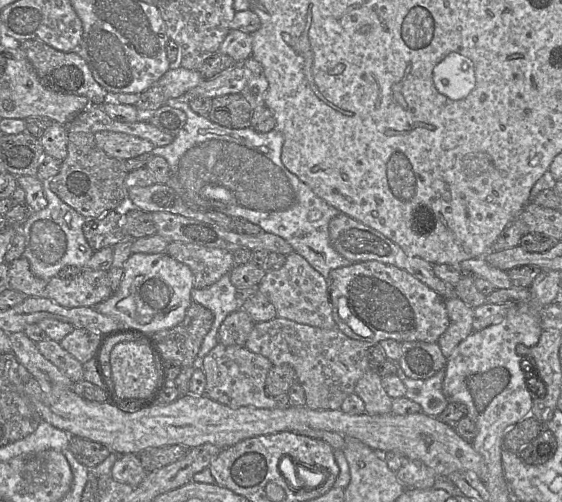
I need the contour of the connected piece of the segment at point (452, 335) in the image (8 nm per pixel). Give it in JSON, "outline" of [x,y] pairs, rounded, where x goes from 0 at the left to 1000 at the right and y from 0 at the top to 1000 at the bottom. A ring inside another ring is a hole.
{"outline":[[[815,592],[792,594],[792,610],[799,631],[799,649],[781,671],[778,683],[788,707],[797,713],[820,679],[842,657],[842,616]]]}

